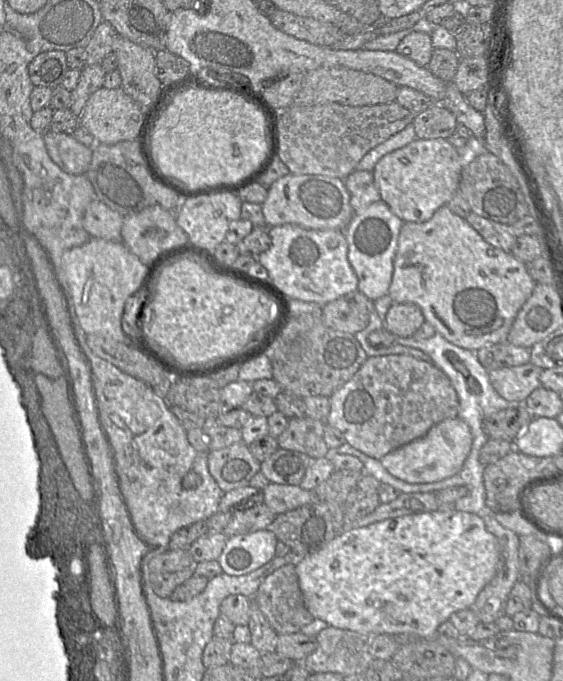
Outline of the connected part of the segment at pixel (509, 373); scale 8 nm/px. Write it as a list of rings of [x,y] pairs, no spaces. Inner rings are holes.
[[[532,363],[503,367],[488,371],[496,392],[510,402],[524,402],[533,390],[541,386],[539,377],[543,368]]]

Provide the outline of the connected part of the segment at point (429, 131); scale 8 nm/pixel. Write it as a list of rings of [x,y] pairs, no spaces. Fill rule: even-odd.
[[[439,103],[415,115],[412,124],[418,139],[447,139],[458,125],[454,114]]]

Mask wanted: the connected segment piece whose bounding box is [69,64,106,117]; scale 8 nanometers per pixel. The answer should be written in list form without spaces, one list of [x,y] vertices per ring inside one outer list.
[[[100,64],[85,66],[76,87],[71,91],[70,111],[80,117],[89,97],[103,87],[105,71]]]

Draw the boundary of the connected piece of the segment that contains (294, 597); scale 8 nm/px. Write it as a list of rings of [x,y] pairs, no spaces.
[[[293,563],[283,566],[269,575],[262,582],[253,599],[277,634],[297,633],[315,619],[306,606]]]

